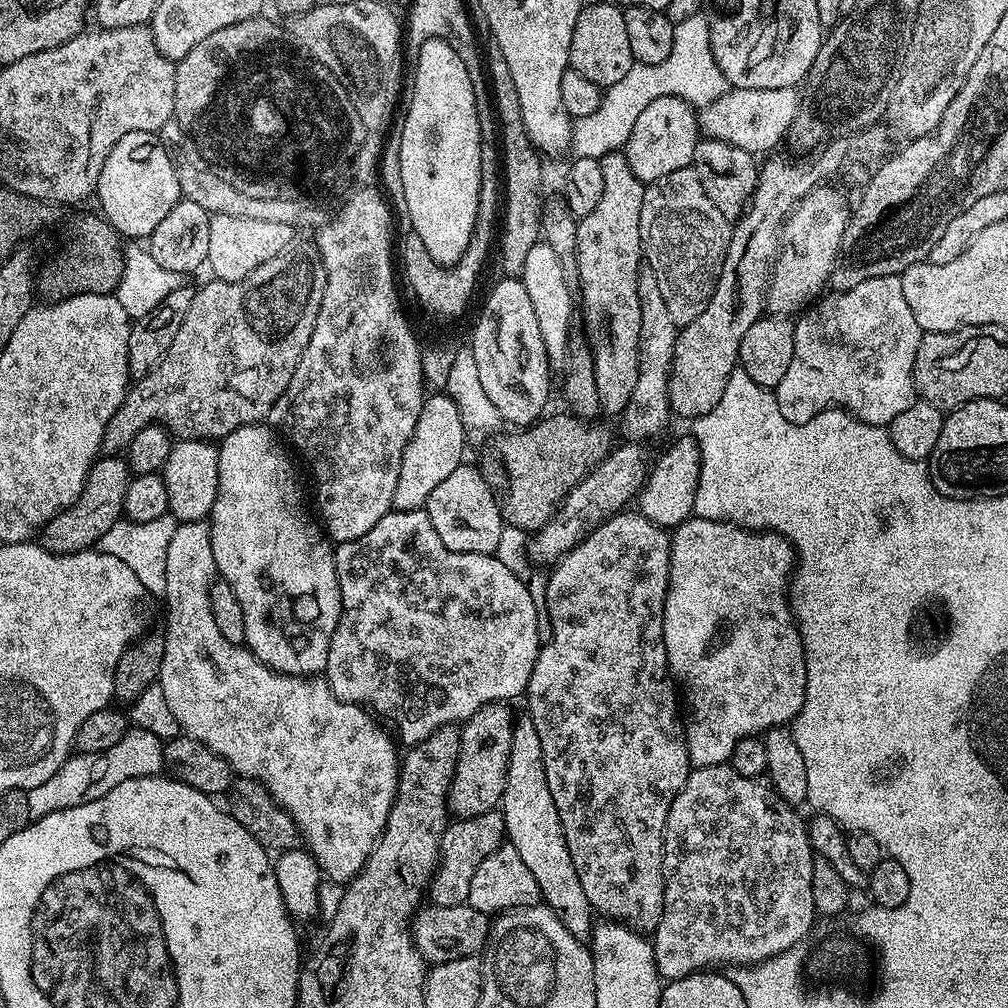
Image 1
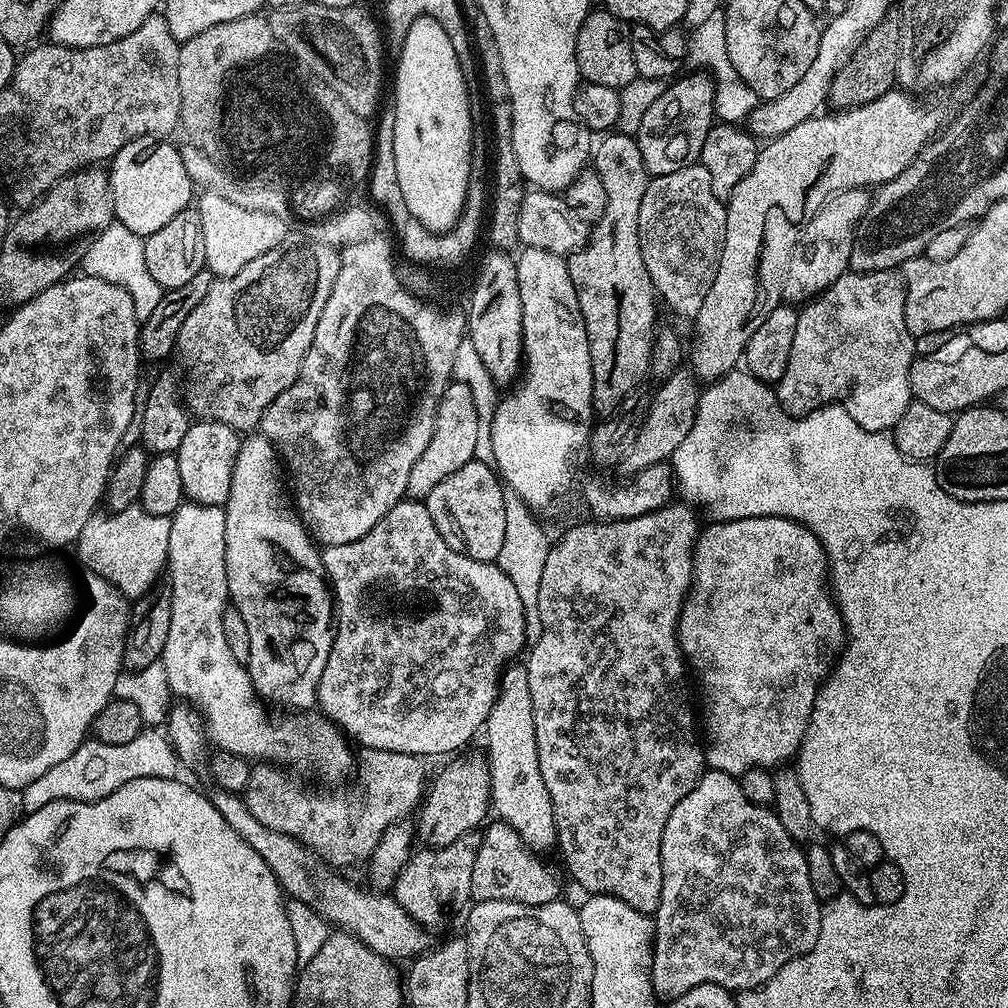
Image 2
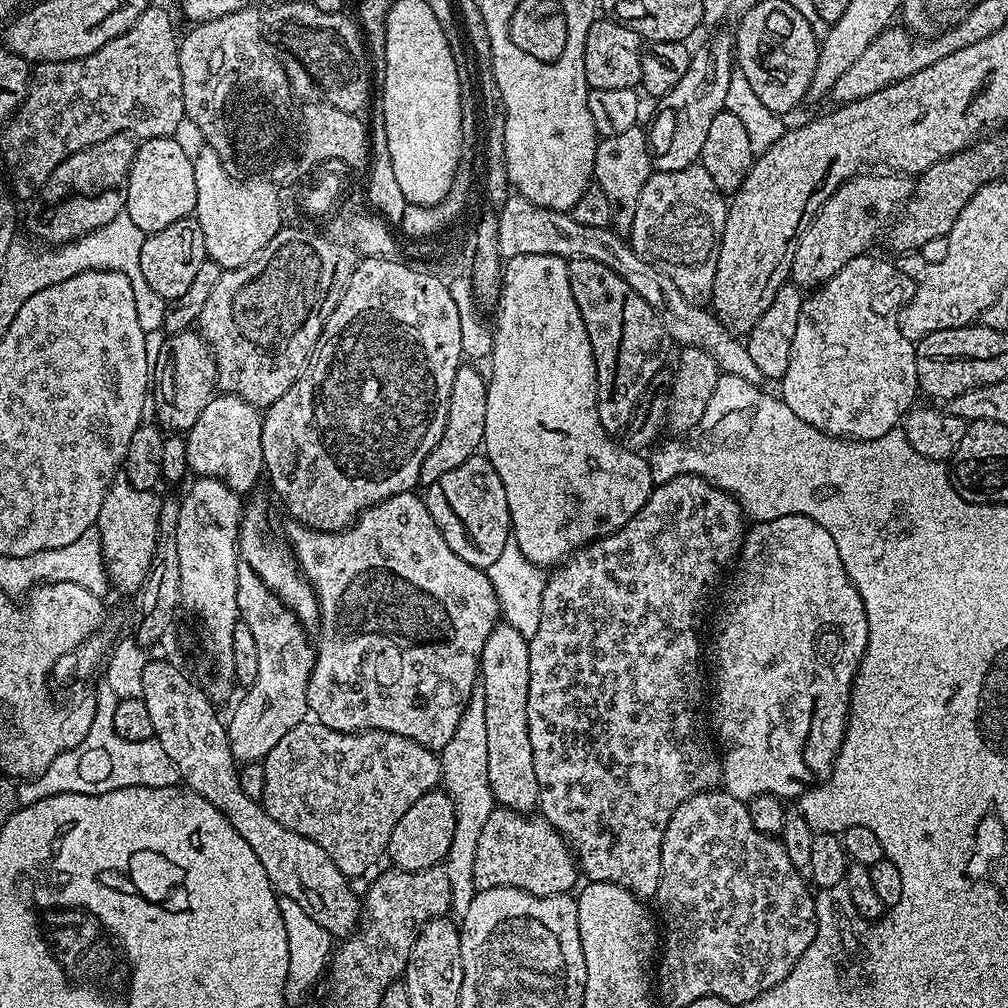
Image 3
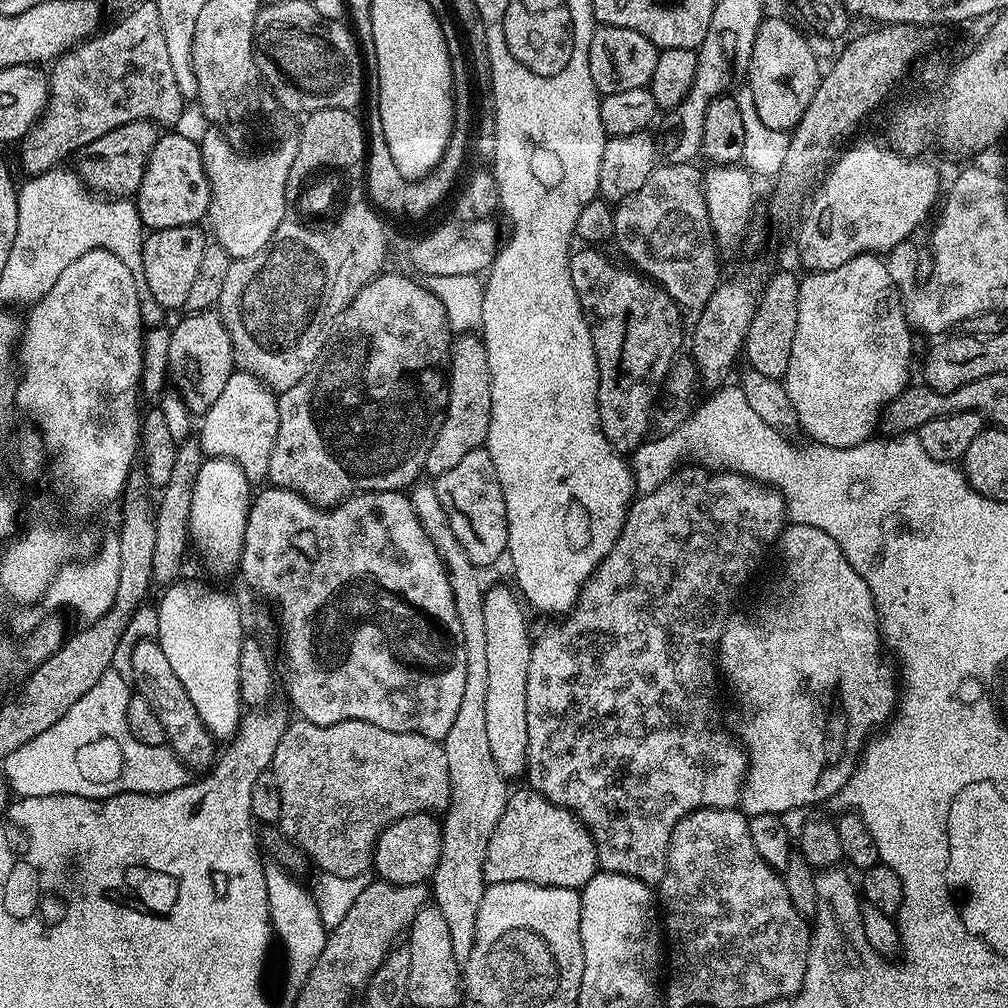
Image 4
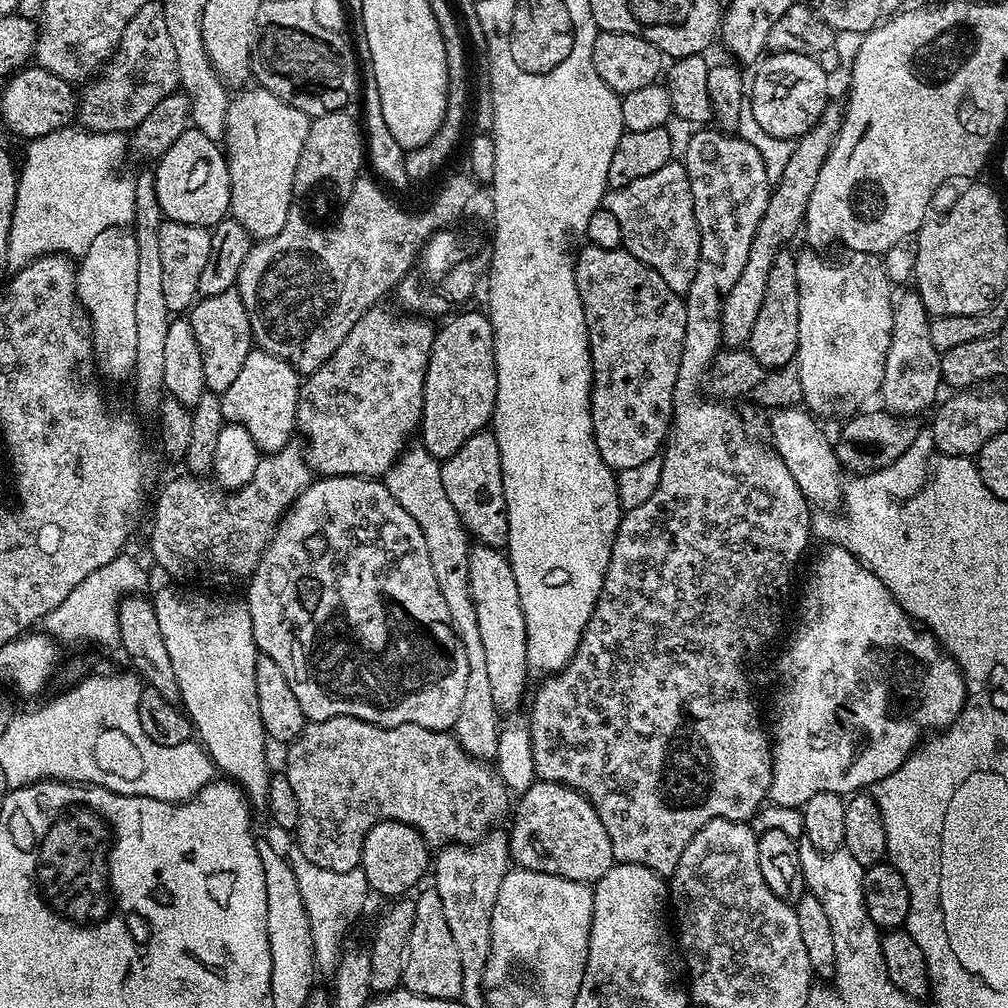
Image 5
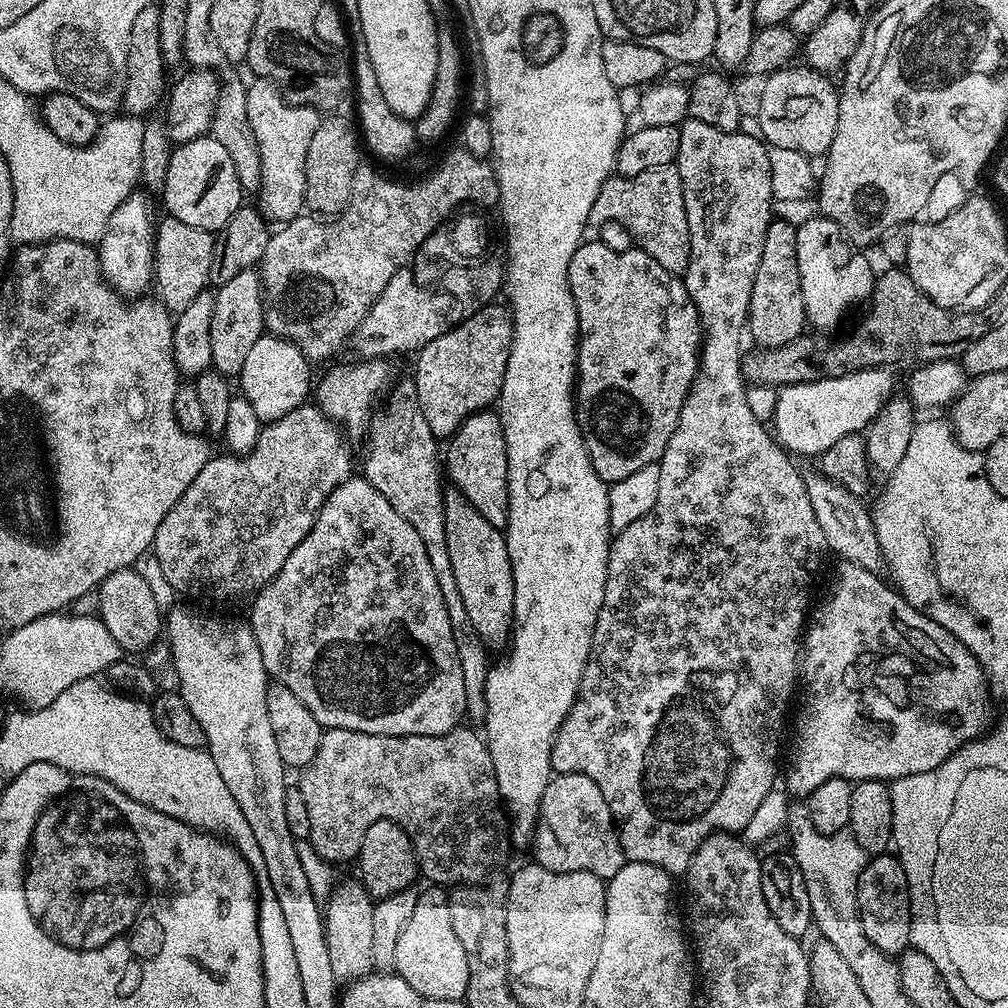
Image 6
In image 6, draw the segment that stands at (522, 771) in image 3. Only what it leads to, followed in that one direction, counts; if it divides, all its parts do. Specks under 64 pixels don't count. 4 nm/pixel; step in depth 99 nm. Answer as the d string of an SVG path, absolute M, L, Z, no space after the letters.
M451 486L444 489L444 517L446 518L446 550L450 554L450 566L454 570L454 582L458 582L458 594L462 594L462 606L466 606L466 614L470 617L474 630L489 649L500 648L503 644L505 647L509 643L514 623L514 570L510 566L510 554L505 533L499 528L490 526L490 522L486 522L486 518L482 518L482 514L478 514L478 510L474 510L474 506L470 506L468 499L457 488Z

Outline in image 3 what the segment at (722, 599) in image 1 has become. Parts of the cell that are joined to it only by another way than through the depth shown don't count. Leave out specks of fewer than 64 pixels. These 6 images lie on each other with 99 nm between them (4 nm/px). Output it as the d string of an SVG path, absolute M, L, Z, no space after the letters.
M785 516L753 523L745 531L744 539L740 542L740 550L734 561L735 568L736 581L732 584L732 593L729 594L728 601L725 602L724 609L721 610L720 617L712 628L712 676L716 679L716 705L713 708L711 705L710 708L710 724L714 729L719 751L722 753L720 756L722 788L734 798L745 802L756 795L799 798L806 791L804 780L819 782L828 779L832 772L832 763L844 740L852 679L856 676L858 650L863 649L868 632L866 610L862 606L862 598L856 593L856 588L842 568L842 560L838 558L838 546L834 546L834 538L830 538L829 532L823 526L818 526L818 522L805 516Z

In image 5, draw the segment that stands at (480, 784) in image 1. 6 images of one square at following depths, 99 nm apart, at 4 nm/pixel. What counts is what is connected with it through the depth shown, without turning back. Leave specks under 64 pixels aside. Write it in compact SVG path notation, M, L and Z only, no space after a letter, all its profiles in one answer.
M383 820L366 834L360 868L364 870L366 882L373 893L400 898L408 892L424 875L430 872L430 845L418 828L403 824L397 820Z

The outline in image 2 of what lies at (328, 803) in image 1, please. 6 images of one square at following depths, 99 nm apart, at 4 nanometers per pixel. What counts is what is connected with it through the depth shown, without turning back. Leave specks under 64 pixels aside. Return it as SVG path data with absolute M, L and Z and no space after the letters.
M185 502L175 516L171 517L169 554L166 567L167 583L172 590L170 606L170 635L166 638L162 661L169 678L169 690L173 697L187 702L204 719L206 735L219 751L248 757L252 762L275 762L281 766L293 766L304 760L308 768L313 768L324 780L340 780L348 767L353 767L353 745L346 739L345 733L323 715L284 714L271 716L267 712L265 701L256 694L256 687L247 667L234 658L226 634L222 631L222 618L226 607L223 599L212 601L212 592L227 593L226 582L226 514L221 505L208 506Z

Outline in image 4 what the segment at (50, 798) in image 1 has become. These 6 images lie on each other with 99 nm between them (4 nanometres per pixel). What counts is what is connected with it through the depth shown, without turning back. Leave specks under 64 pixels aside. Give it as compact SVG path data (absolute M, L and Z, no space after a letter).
M118 671L104 672L58 722L54 722L44 732L39 732L25 744L19 744L13 752L3 757L2 774L8 779L9 789L17 797L25 796L85 796L91 800L104 800L108 796L116 796L120 792L141 792L157 796L170 790L178 790L189 783L190 769L183 764L171 747L159 744L146 746L146 742L138 742L134 734L130 734L130 726L126 724L126 706L130 706L133 696L126 676Z

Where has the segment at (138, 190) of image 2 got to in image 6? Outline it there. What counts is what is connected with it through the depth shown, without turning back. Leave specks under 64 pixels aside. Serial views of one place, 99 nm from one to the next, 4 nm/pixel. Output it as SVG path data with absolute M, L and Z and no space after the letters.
M211 134L173 147L162 193L163 211L167 215L178 218L178 222L198 226L198 230L216 234L230 222L234 210L242 206L240 195L242 189L230 153Z

